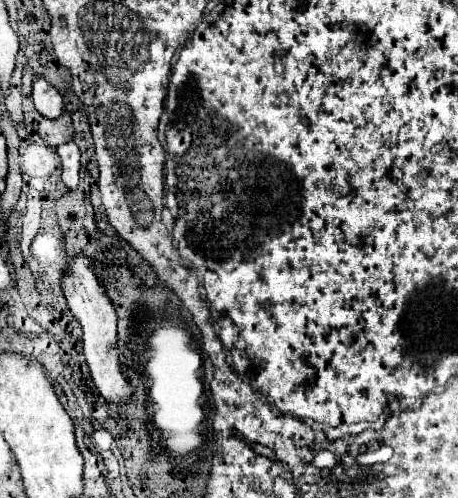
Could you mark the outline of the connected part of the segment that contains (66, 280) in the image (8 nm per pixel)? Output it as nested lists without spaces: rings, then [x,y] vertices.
[[[76,257],[72,263],[68,263],[68,273],[62,277],[62,291],[68,301],[70,311],[76,315],[76,319],[82,325],[84,339],[84,355],[86,363],[92,369],[92,381],[96,383],[100,395],[110,403],[110,405],[128,405],[134,387],[128,381],[128,377],[122,373],[120,367],[120,353],[118,353],[118,333],[116,333],[116,309],[112,307],[110,299],[104,293],[104,285],[96,279],[92,271],[92,261],[88,257]]]

